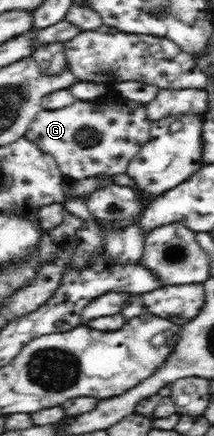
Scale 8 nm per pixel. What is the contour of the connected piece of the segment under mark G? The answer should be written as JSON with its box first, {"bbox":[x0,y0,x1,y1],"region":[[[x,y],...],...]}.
{"bbox":[23,89,152,180],"region":[[[110,89],[101,99],[101,106],[96,100],[76,100],[72,105],[62,109],[44,110],[40,108],[23,136],[36,143],[38,149],[54,157],[65,177],[79,180],[99,174],[125,173],[128,162],[134,159],[140,148],[149,140],[151,125],[152,121],[146,115],[145,104],[130,101]]]}

